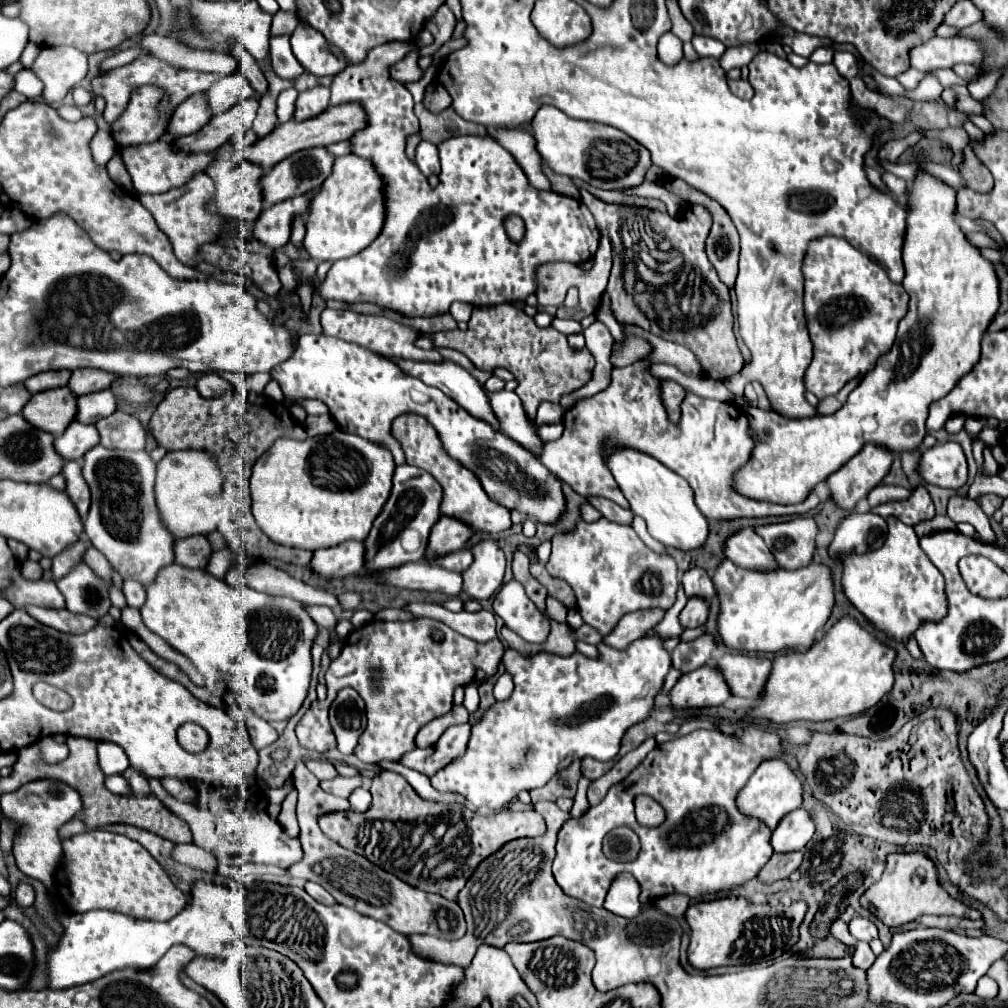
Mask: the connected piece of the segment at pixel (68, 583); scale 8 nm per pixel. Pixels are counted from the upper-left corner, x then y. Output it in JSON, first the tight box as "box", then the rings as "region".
{"box":[56,563,112,619],"region":[[[84,563],[76,565],[66,577],[56,581],[56,585],[66,597],[66,607],[74,613],[84,613],[100,619],[112,607],[108,585]]]}

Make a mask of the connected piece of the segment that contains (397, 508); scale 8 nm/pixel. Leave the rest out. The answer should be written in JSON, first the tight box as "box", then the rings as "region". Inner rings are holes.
{"box":[364,465,442,573],"region":[[[412,465],[396,467],[392,493],[390,493],[384,509],[376,517],[370,535],[366,537],[366,567],[364,567],[364,571],[366,573],[382,571],[382,569],[400,567],[400,565],[410,563],[410,561],[420,561],[424,557],[424,551],[426,551],[430,529],[440,519],[440,503],[442,503],[442,487],[428,471],[412,467]],[[406,527],[412,527],[420,533],[422,545],[418,551],[410,553],[402,547],[400,535]]]}

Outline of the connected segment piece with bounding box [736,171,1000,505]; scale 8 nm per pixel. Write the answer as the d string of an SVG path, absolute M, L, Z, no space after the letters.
M920 171L914 183L908 187L906 201L906 233L904 233L904 289L910 295L908 313L900 321L898 337L888 355L878 359L874 371L870 371L860 385L850 393L846 405L832 415L816 415L810 419L788 419L776 411L762 411L758 407L746 409L752 427L760 433L758 443L752 451L752 459L736 475L736 491L746 497L782 505L802 503L808 491L820 481L828 479L848 459L852 459L864 443L884 445L896 453L912 451L922 445L926 435L926 417L930 403L942 399L952 391L960 377L964 377L980 361L980 341L992 323L1000 307L1000 281L994 263L988 261L978 247L974 247L966 233L958 227L956 215L956 189L946 185L942 179Z

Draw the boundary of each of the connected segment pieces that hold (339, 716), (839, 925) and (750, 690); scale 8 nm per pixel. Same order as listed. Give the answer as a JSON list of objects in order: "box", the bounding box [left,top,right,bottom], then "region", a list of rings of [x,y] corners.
[{"box":[330,689,366,755],"region":[[[342,689],[330,707],[330,723],[336,733],[338,751],[352,755],[358,743],[358,735],[366,727],[364,701],[354,689]]]},{"box":[832,919,858,947],"region":[[[836,919],[834,921],[834,925],[832,925],[832,935],[836,937],[836,939],[840,939],[844,945],[848,945],[848,947],[854,947],[858,941],[854,941],[852,939],[852,935],[850,935],[850,931],[848,931],[848,923],[844,923],[842,919]]]},{"box":[714,653,768,699],"region":[[[728,653],[714,663],[726,677],[732,695],[760,699],[768,673],[764,673],[764,657],[752,657],[746,653]]]}]

